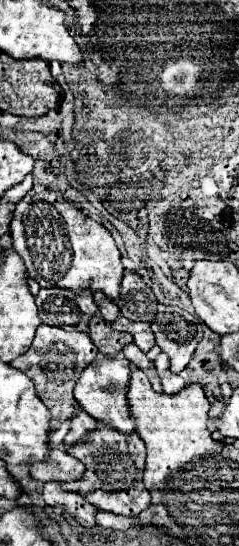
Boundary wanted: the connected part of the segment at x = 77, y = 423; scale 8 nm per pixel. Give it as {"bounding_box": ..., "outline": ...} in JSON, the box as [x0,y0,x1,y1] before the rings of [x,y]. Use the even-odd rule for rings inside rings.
{"bounding_box":[64,408,96,450],"outline":[[[78,408],[78,414],[74,418],[70,418],[72,422],[72,430],[64,436],[64,448],[68,450],[70,446],[76,446],[78,442],[86,440],[86,434],[96,430],[96,420],[92,420],[92,416],[88,416],[82,408]]]}

